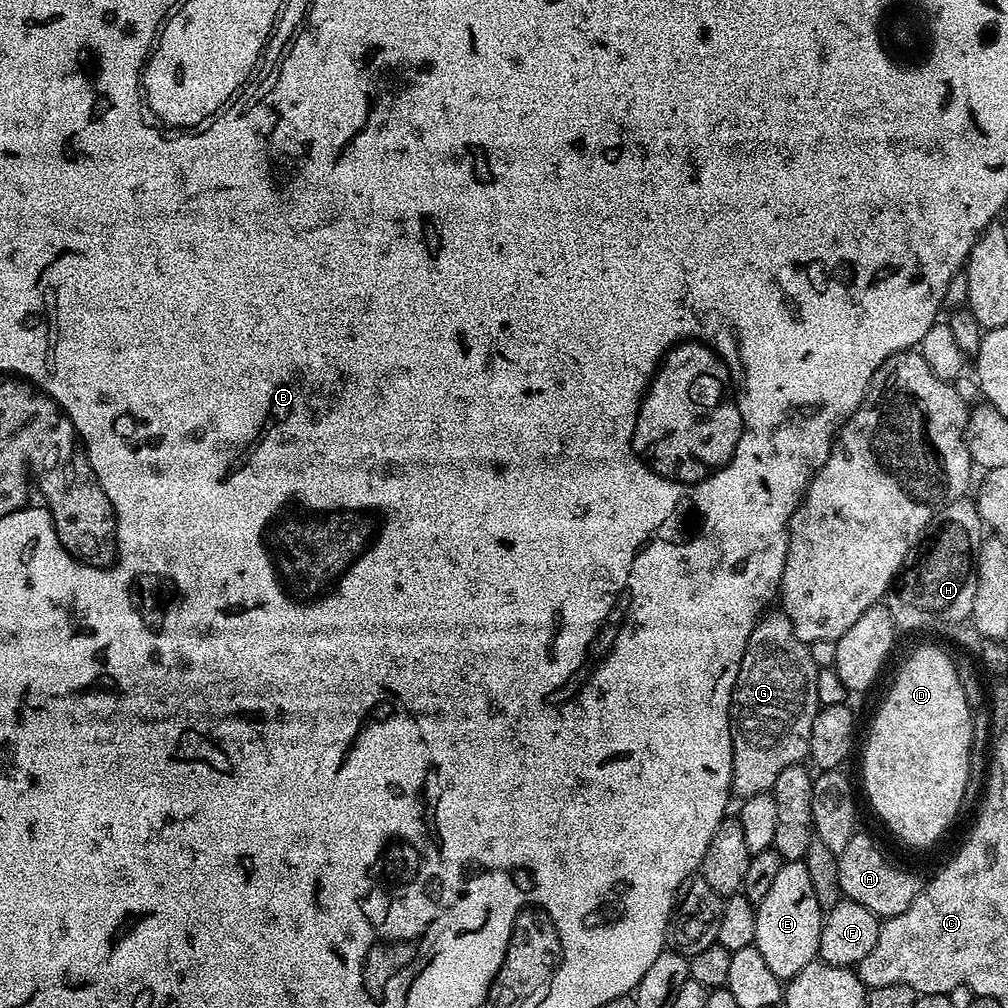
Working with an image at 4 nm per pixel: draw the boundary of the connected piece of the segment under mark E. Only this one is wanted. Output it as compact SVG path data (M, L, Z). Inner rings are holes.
M790 860L781 863L778 875L774 877L774 882L762 898L762 902L756 905L756 942L754 947L758 954L762 954L762 959L766 961L766 966L774 970L774 974L779 976L781 981L787 982L793 976L798 975L807 964L813 963L817 959L820 950L820 931L824 921L824 912L820 910L817 895L814 894L813 883L810 882L809 871L803 860Z

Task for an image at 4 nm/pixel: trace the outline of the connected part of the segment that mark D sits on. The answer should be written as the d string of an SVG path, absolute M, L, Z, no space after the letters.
M920 648L900 668L892 689L884 696L880 709L872 716L872 725L868 728L868 741L864 744L864 792L872 803L872 808L884 819L884 824L900 840L913 844L916 848L924 848L932 844L952 824L952 819L960 812L964 804L964 795L970 783L970 754L972 753L972 711L966 702L966 694L962 690L960 675L956 672L955 659L947 656L940 648Z

